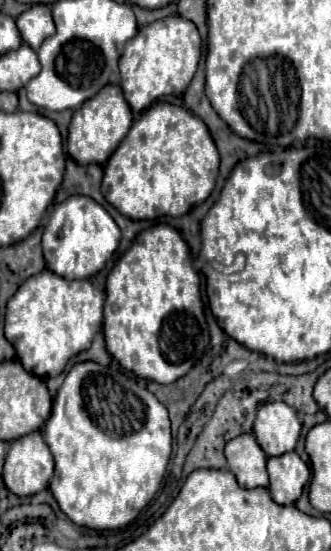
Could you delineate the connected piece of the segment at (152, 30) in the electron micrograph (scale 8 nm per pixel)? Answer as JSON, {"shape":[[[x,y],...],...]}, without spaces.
{"shape":[[[166,16],[140,28],[134,40],[126,44],[120,58],[120,86],[130,108],[142,112],[162,96],[184,94],[198,66],[200,46],[202,40],[196,26],[182,16]]]}

